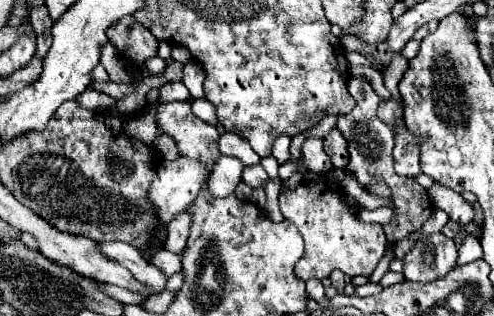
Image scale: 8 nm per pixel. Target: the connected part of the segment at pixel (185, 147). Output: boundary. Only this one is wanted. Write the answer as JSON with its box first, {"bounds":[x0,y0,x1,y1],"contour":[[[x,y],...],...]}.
{"bounds":[157,101,221,165],"contour":[[[173,101],[157,107],[157,121],[167,135],[171,135],[179,147],[179,153],[205,161],[207,165],[217,163],[221,157],[217,139],[219,131],[193,115],[187,101]]]}

